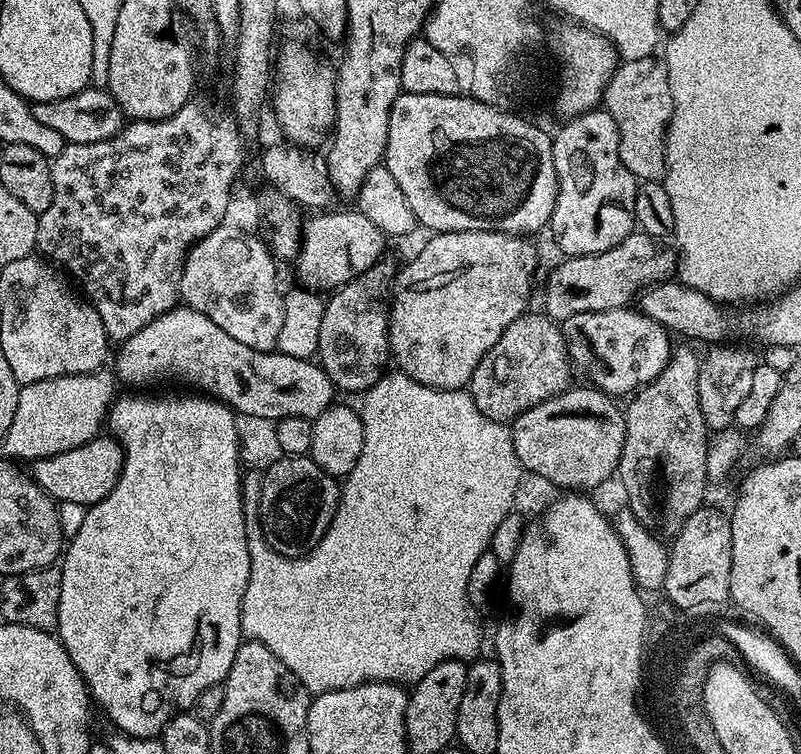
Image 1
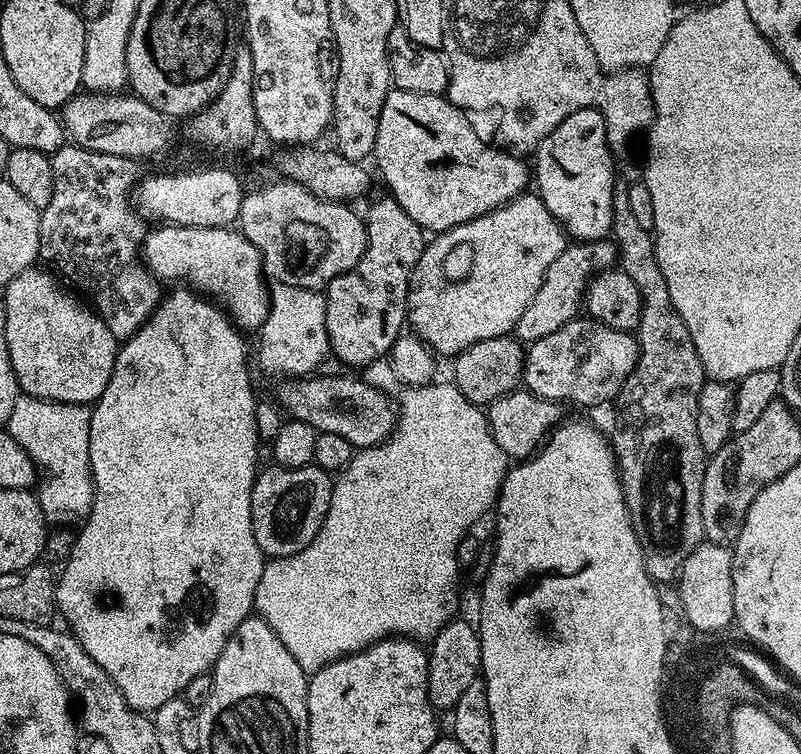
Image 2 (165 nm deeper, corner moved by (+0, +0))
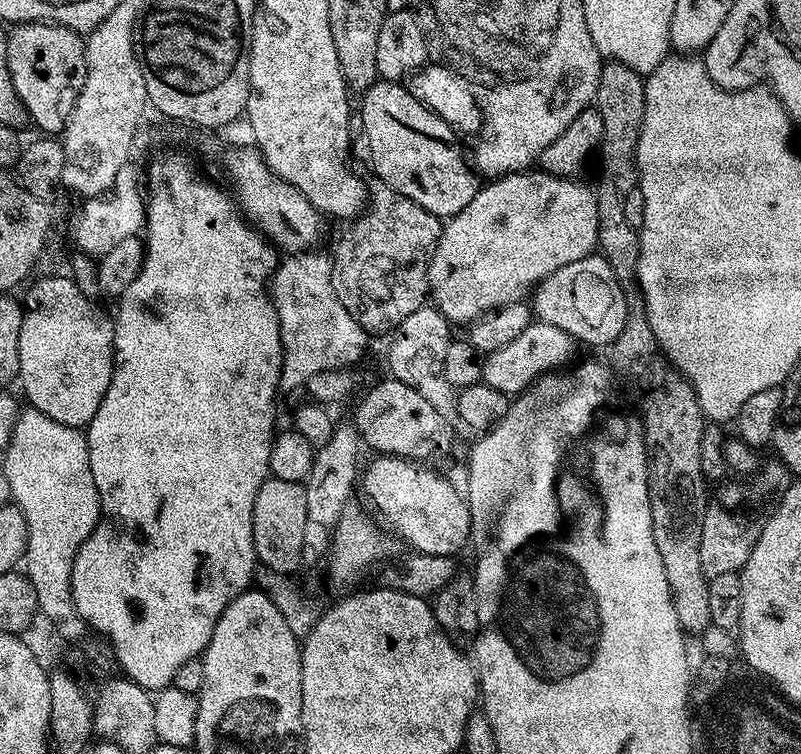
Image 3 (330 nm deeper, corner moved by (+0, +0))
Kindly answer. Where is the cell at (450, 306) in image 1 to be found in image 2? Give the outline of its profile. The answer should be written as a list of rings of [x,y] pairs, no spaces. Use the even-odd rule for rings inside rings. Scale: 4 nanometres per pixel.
[[[521,194],[501,208],[487,212],[465,224],[433,235],[424,245],[424,253],[412,271],[408,282],[407,323],[433,353],[454,358],[462,350],[474,346],[474,342],[486,342],[486,338],[509,335],[515,329],[522,310],[530,306],[530,298],[538,294],[538,286],[550,270],[550,262],[562,254],[570,240],[564,228],[546,210],[539,195]]]

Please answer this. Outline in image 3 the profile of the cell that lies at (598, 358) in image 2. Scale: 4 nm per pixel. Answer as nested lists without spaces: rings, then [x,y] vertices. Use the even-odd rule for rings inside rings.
[[[536,320],[528,324],[526,330],[518,334],[518,338],[506,342],[506,346],[498,346],[498,350],[483,357],[480,379],[486,386],[512,398],[528,391],[529,386],[535,384],[540,377],[563,369],[569,362],[575,361],[576,348],[578,349],[578,342],[570,334],[566,334],[566,330],[558,330],[558,326],[550,326],[550,322]]]

